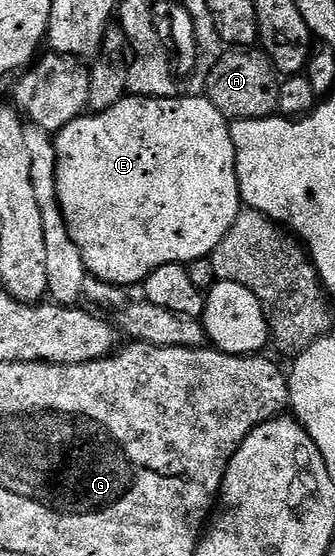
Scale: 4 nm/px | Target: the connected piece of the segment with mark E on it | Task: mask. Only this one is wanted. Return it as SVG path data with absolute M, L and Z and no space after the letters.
M127 96L119 100L112 108L87 112L81 118L69 122L63 130L57 131L54 138L56 148L56 188L58 199L64 212L64 220L68 224L68 232L80 248L80 256L84 260L87 271L93 277L104 280L113 286L131 288L137 284L145 283L146 277L156 268L164 264L181 262L189 264L201 258L209 258L210 253L228 236L228 228L236 224L236 216L244 209L242 193L238 187L236 176L236 152L230 135L231 123L213 106L209 98L140 98Z

